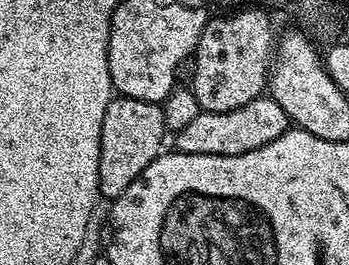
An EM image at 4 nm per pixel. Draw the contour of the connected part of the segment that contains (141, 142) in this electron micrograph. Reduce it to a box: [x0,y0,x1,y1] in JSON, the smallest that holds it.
[99,95,167,201]

